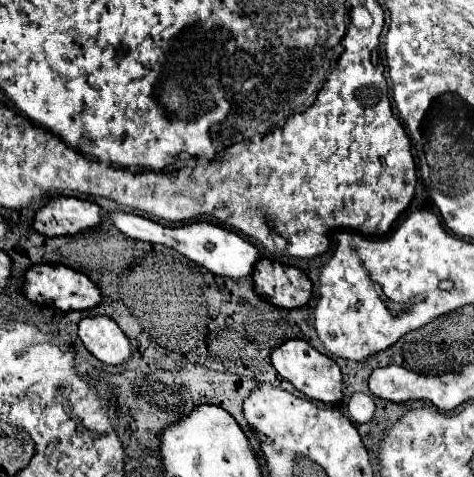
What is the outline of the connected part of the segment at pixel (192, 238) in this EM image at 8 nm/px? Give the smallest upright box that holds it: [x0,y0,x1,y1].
[108,212,260,280]

